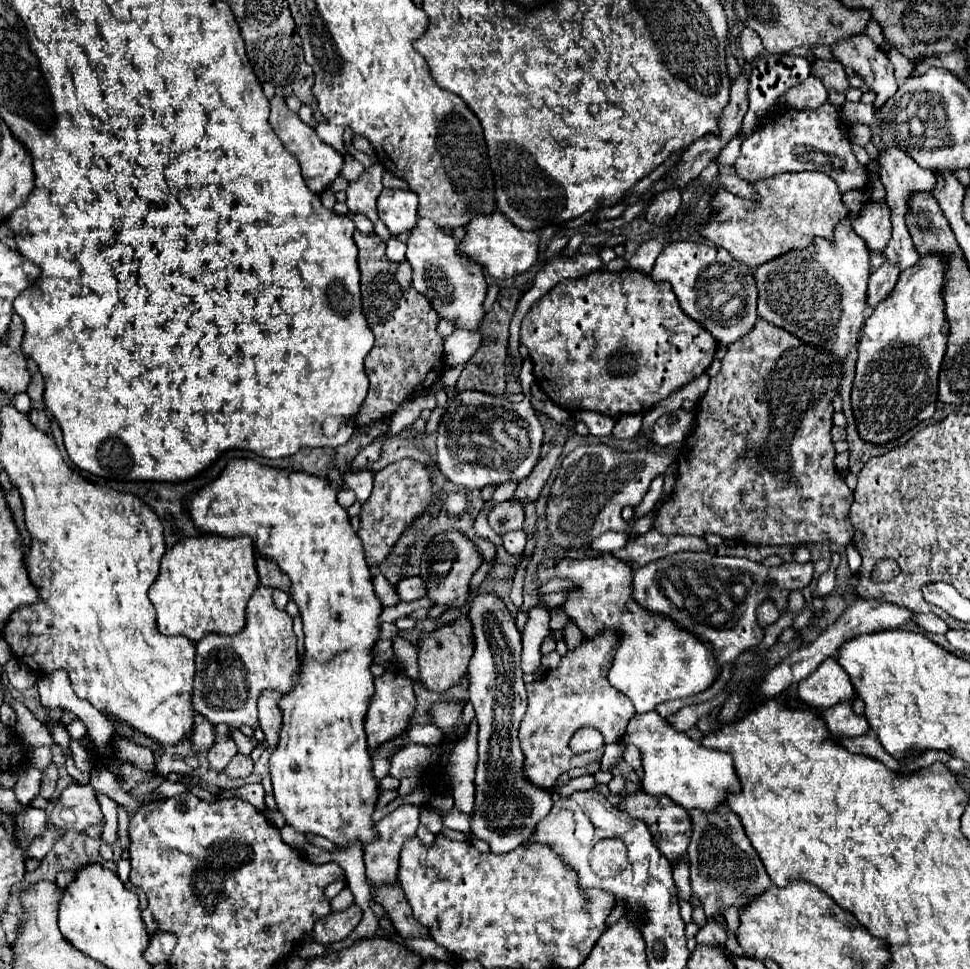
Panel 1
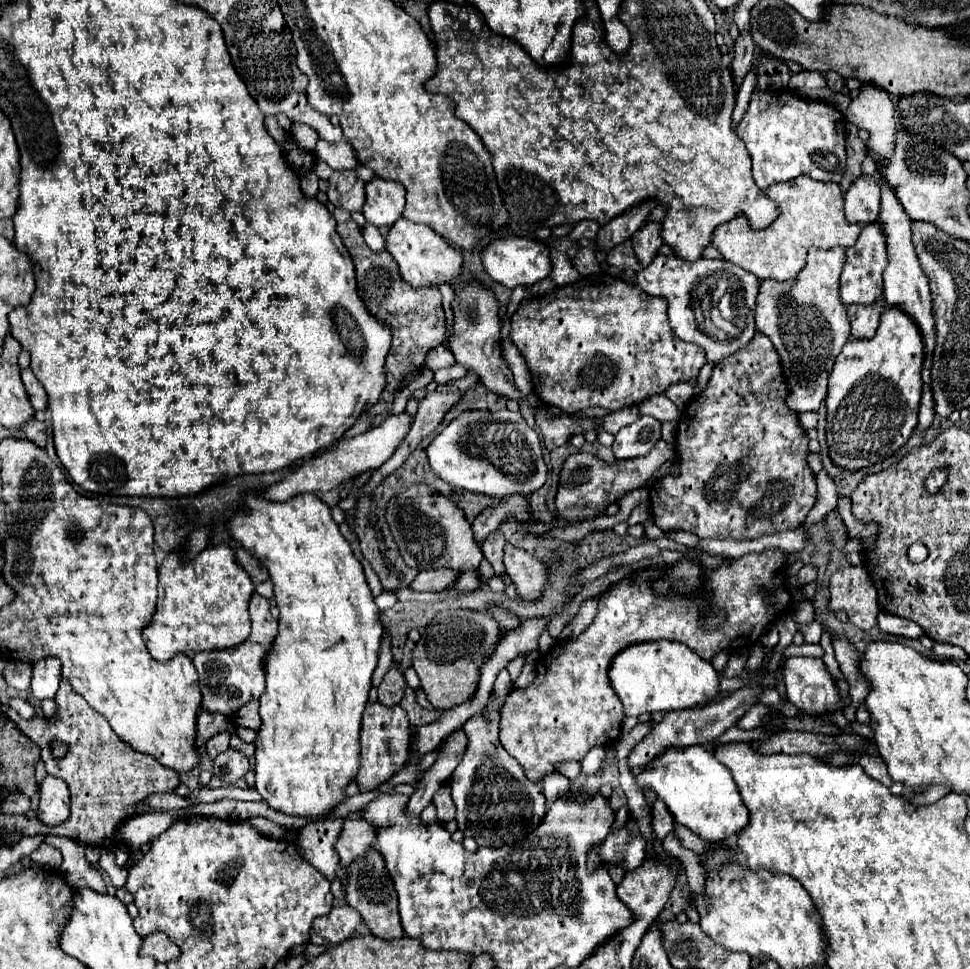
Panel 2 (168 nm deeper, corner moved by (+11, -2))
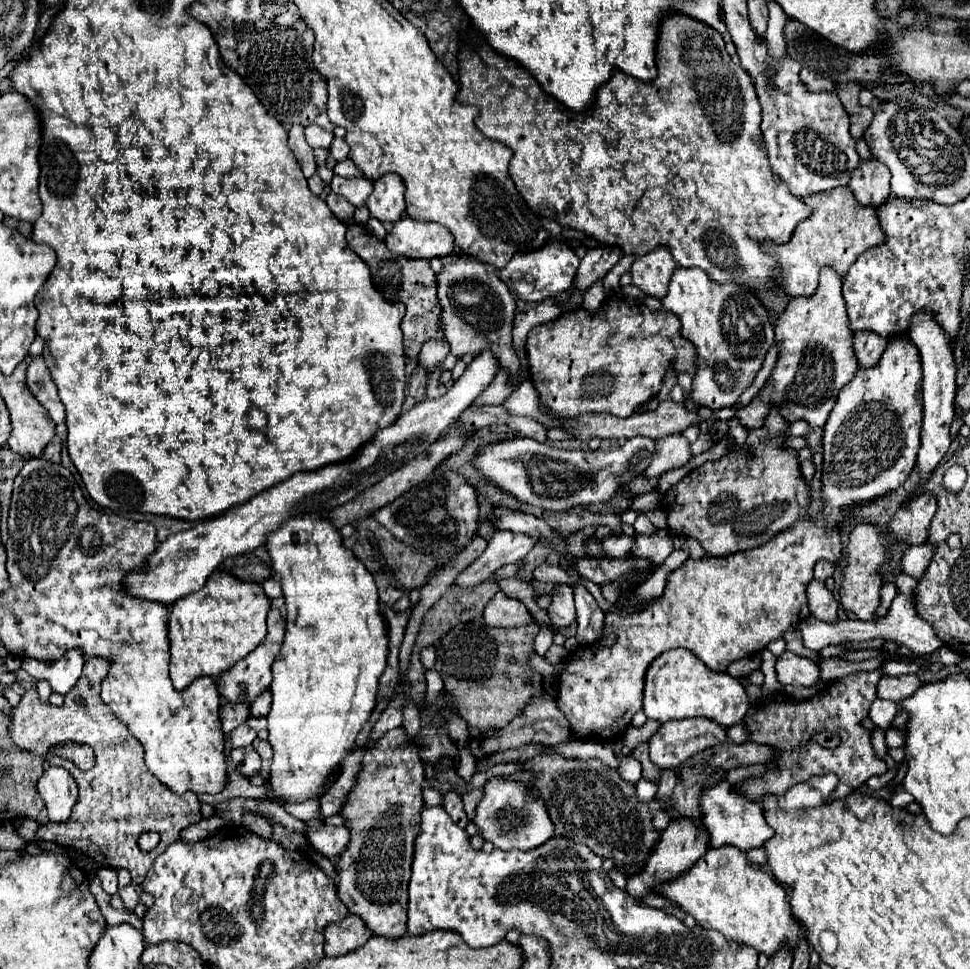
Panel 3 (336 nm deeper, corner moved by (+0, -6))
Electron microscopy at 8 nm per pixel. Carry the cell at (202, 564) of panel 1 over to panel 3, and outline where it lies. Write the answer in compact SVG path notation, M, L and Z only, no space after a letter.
M215 571L199 593L191 593L173 605L169 621L171 681L183 691L197 677L219 677L247 653L251 653L267 635L265 617L271 601L259 583L239 581L231 573Z

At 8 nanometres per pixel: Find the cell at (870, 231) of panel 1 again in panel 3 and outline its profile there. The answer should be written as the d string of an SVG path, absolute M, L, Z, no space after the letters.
M861 159L851 175L849 187L861 205L879 207L889 197L889 177L891 173L887 165L883 165L879 159Z

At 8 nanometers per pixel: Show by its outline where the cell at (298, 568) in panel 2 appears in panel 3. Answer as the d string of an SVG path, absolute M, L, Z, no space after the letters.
M293 517L289 521L285 521L275 533L271 533L267 537L265 543L271 559L273 559L273 569L279 575L281 587L283 587L283 597L285 597L285 607L287 607L287 633L285 633L285 643L283 649L279 653L279 657L273 663L273 683L271 683L271 693L273 693L273 703L271 703L271 711L267 713L267 723L269 723L269 743L273 747L273 765L271 765L271 791L285 801L305 801L311 797L321 797L327 789L325 779L331 771L335 771L339 767L339 763L351 753L351 747L355 743L355 737L359 735L361 727L369 721L371 711L375 707L375 695L377 695L377 681L381 677L381 673L385 671L387 665L387 627L383 617L379 615L379 595L377 595L377 587L373 581L373 575L365 569L363 563L359 563L359 559L355 559L355 555L345 549L341 545L341 533L339 529L335 529L327 519L323 517Z

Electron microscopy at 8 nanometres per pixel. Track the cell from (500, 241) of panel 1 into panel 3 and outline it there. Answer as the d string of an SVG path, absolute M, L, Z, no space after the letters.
M549 241L539 251L517 253L513 257L513 263L505 269L505 273L499 273L499 277L505 281L505 285L513 295L519 295L525 301L543 301L561 291L567 291L573 285L577 267L579 267L579 257L567 243Z

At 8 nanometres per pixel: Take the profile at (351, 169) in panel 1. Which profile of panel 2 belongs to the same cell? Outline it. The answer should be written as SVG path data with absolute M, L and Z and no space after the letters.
M318 139L314 151L316 151L318 159L326 161L334 171L354 169L354 167L358 165L356 153L352 153L352 145L348 145L348 141L328 143L328 141L324 141L324 139Z

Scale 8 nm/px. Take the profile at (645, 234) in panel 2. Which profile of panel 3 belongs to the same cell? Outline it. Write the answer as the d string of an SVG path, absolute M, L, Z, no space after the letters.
M657 247L631 265L633 285L649 297L663 299L667 295L667 285L675 269L677 263L673 261L671 251L667 247Z

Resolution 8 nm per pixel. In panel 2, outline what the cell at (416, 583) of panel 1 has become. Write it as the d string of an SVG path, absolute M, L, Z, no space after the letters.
M438 569L438 571L420 571L410 583L412 591L444 591L458 577L456 571Z

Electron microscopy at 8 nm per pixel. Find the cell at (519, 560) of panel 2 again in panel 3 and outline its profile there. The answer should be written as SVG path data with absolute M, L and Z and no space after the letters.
M559 585L553 593L553 603L549 607L549 617L557 629L569 627L575 623L575 603L573 603L573 589L569 585Z

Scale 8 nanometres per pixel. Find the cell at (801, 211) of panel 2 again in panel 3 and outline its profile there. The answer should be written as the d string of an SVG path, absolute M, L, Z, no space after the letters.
M839 187L839 189L831 189L831 191L823 191L823 193L817 193L813 197L807 197L803 199L811 209L813 209L813 215L809 219L805 219L803 223L799 223L793 231L793 237L789 243L785 245L773 245L773 257L779 261L781 265L781 279L785 281L785 291L787 295L791 297L809 297L815 293L817 289L817 283L819 283L819 271L823 267L831 267L837 271L839 277L845 277L845 273L849 271L849 267L855 263L855 259L871 249L871 247L877 247L885 241L885 233L881 231L879 227L879 221L877 221L877 213L875 209L865 207L865 205L859 205L851 193L849 187Z

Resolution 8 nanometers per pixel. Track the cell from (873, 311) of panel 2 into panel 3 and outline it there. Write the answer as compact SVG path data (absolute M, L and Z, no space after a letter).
M861 331L861 333L855 333L855 337L853 337L855 357L859 361L859 367L865 367L865 369L877 365L885 347L887 347L887 341L875 333Z

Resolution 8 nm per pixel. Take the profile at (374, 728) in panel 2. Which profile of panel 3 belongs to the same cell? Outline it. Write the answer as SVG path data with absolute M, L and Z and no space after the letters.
M393 729L385 733L375 749L369 749L361 761L361 769L355 775L355 787L347 795L341 817L345 821L345 827L351 833L351 845L339 855L339 861L335 865L337 871L337 893L343 901L343 905L349 909L349 913L359 915L367 929L375 935L383 937L403 937L407 933L407 885L411 877L411 861L413 861L413 847L415 837L419 835L419 817L425 807L423 801L423 781L425 781L425 765L419 759L419 749L411 745L405 737L405 731Z

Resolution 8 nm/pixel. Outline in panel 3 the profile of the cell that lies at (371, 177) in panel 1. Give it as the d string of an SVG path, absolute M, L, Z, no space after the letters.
M333 175L329 187L331 187L333 193L349 199L355 207L365 205L367 197L373 191L373 183L365 177L339 177L339 175Z

